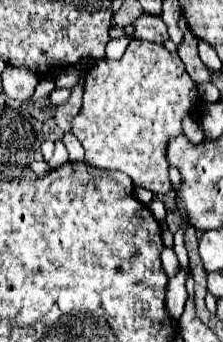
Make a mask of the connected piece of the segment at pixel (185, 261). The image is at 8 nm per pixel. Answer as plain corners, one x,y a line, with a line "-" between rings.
184,228
178,230
174,234
173,249
177,255
180,265
187,270
189,266
189,259
188,259
188,252
184,244

